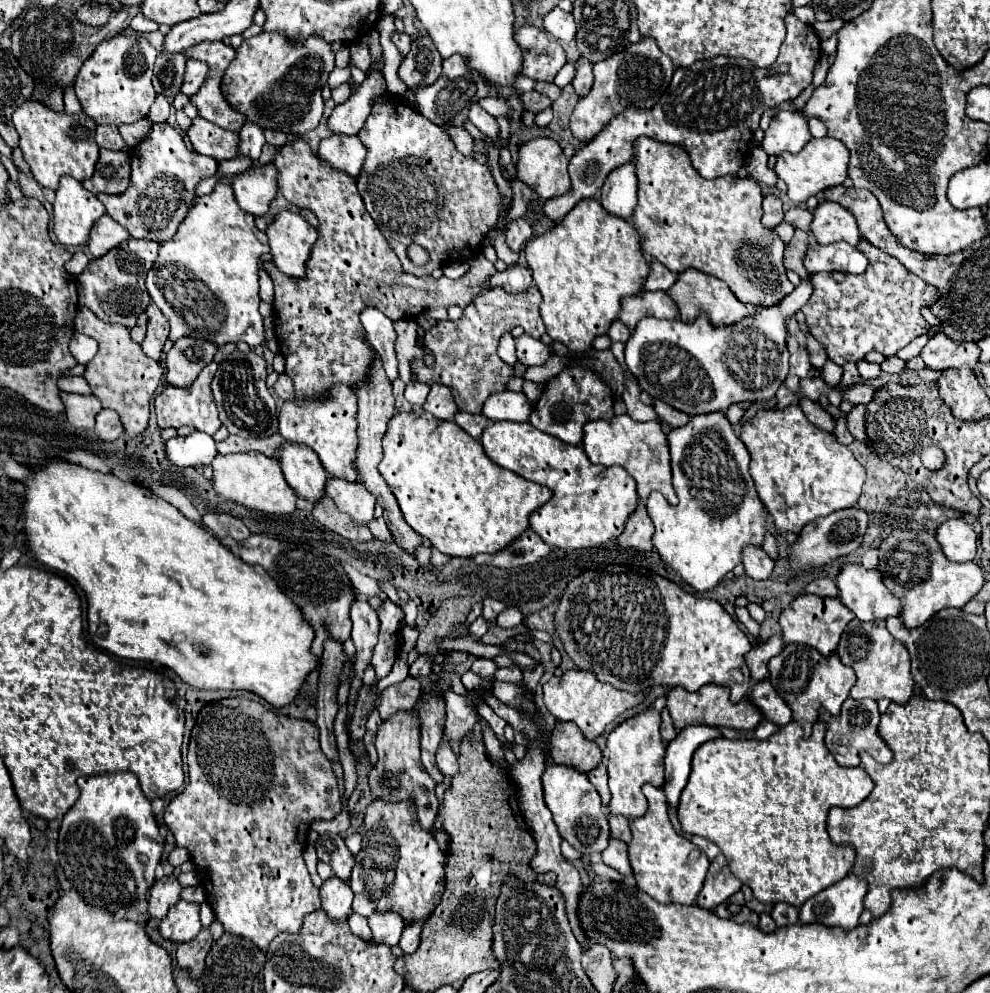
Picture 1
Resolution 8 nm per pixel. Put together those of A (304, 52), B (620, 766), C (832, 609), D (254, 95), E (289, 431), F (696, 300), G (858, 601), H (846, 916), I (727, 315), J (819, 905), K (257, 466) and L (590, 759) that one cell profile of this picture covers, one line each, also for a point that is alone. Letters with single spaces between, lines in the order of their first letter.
A D
B
C
E
F I
G
H J
K
L

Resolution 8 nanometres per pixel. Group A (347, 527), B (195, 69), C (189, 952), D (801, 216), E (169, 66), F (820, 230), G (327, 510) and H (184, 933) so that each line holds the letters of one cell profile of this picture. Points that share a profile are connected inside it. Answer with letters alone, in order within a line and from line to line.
A G
B
C
D
E
F
H

